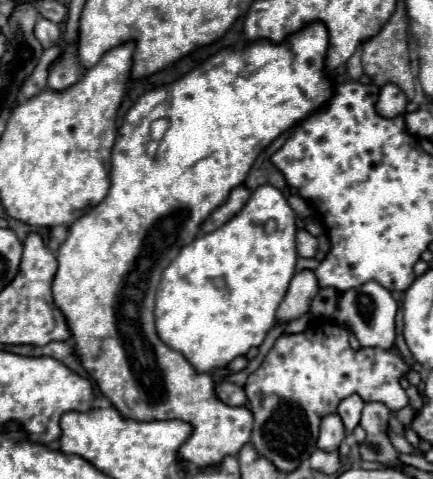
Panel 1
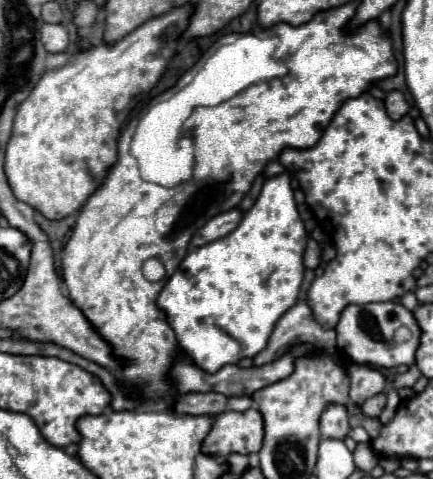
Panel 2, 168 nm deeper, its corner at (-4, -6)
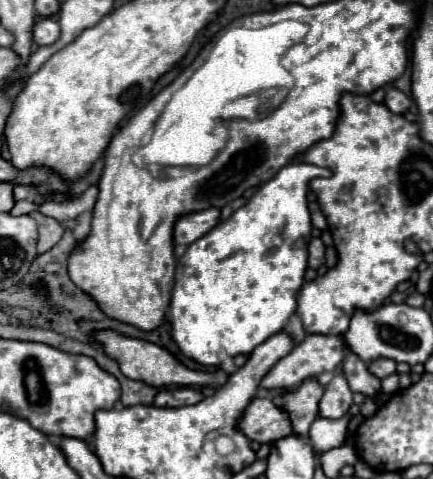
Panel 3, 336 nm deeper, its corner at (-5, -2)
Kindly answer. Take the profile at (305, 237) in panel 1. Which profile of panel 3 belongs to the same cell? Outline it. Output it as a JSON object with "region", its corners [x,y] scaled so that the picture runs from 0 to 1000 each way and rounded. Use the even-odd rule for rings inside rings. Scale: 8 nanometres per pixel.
{"region":[[[718,499],[714,507],[714,557],[737,562],[751,545],[751,511],[741,499]]]}

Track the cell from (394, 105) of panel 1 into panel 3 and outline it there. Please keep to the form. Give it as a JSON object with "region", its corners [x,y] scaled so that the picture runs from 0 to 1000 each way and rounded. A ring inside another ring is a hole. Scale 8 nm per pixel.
{"region":[[[898,182],[894,186],[894,198],[889,198],[889,219],[908,232],[908,236],[935,236],[949,219],[949,207],[921,190],[917,182]]]}

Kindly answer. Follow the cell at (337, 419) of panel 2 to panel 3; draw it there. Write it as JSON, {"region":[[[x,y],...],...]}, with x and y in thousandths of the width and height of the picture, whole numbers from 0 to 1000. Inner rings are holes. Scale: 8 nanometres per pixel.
{"region":[[[783,779],[751,804],[751,820],[737,837],[737,866],[755,875],[783,875],[806,858],[811,846],[815,846],[815,816],[806,812],[797,783]]]}

